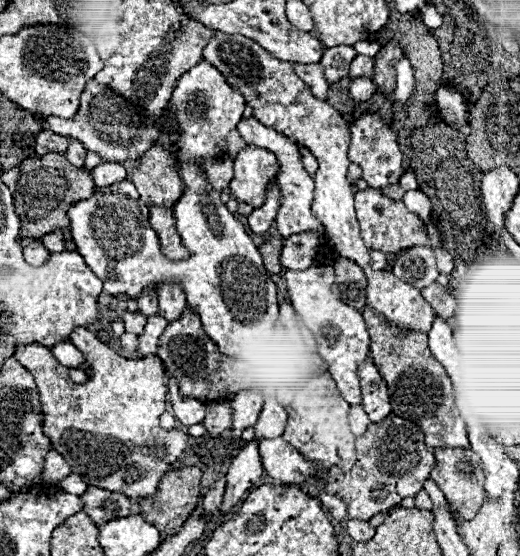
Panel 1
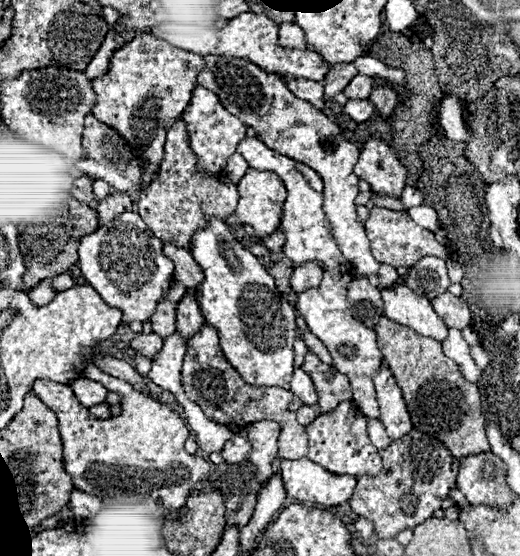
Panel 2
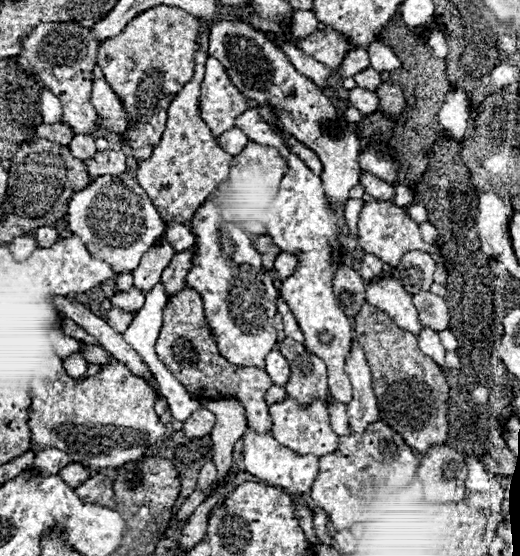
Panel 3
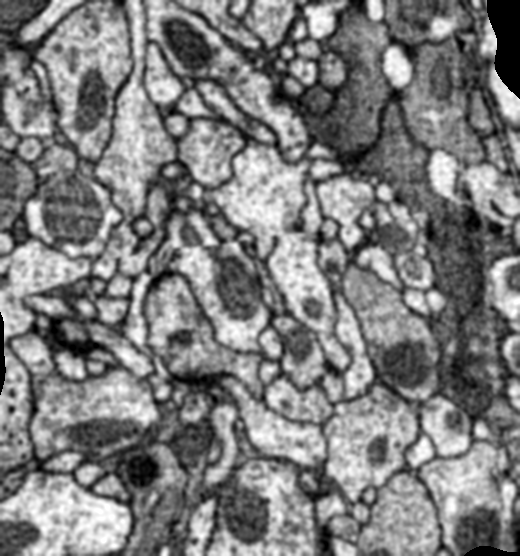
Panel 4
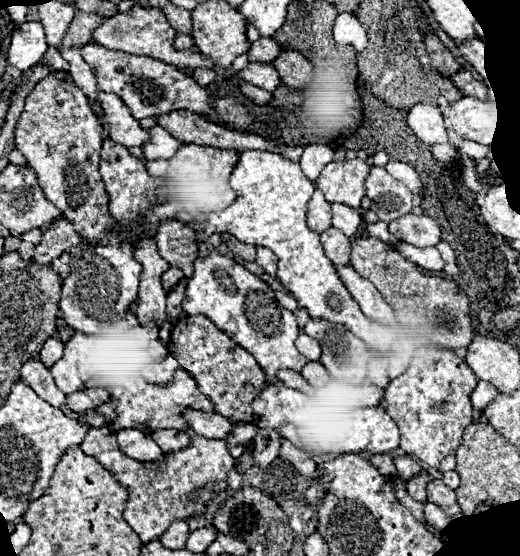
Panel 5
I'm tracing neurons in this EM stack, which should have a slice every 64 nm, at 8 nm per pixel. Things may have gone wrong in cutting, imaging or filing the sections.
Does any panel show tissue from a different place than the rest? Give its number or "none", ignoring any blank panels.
none

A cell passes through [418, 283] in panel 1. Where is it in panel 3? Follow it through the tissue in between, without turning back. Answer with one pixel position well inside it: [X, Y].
[416, 273]

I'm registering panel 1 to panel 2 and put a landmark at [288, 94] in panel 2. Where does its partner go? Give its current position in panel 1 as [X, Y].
[287, 73]

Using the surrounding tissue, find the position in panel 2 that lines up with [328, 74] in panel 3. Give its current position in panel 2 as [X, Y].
[317, 90]

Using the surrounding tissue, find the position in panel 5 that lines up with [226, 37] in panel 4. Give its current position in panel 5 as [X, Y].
[180, 66]

